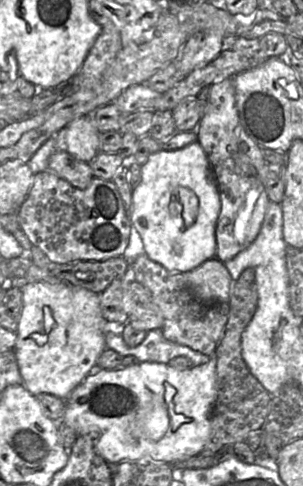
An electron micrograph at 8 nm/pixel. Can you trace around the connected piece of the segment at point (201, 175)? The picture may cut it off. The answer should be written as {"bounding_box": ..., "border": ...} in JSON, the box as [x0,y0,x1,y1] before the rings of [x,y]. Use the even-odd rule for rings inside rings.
{"bounding_box":[129,141,221,272],"border":[[[195,141],[177,150],[161,149],[151,154],[147,161],[141,165],[140,181],[132,191],[129,221],[140,235],[143,243],[144,254],[152,261],[160,264],[170,272],[188,272],[200,266],[203,262],[216,256],[216,223],[220,214],[221,201],[219,191],[209,160],[198,141]],[[186,187],[192,190],[198,198],[198,212],[194,223],[184,226],[182,215],[171,216],[169,205],[175,197],[177,199],[178,189]],[[173,244],[181,246],[180,252],[175,252]]]}

